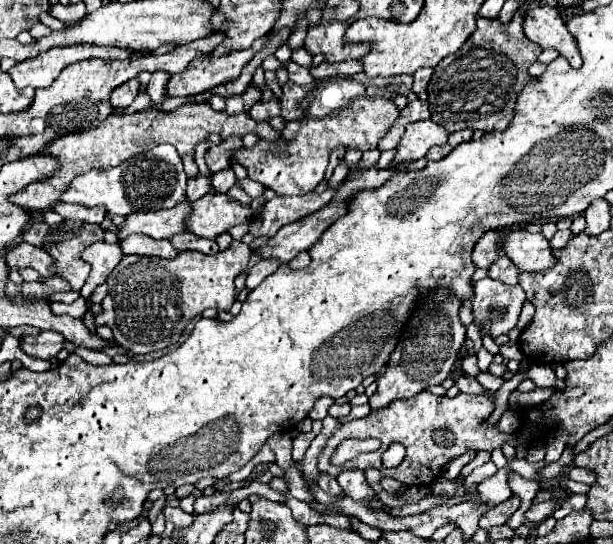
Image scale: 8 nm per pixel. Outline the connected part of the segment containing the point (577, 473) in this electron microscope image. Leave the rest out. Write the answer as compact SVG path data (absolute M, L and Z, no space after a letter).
M571 467L569 469L569 479L579 481L579 483L587 483L587 485L593 485L595 483L595 473L589 471L589 469L583 469L583 467Z

